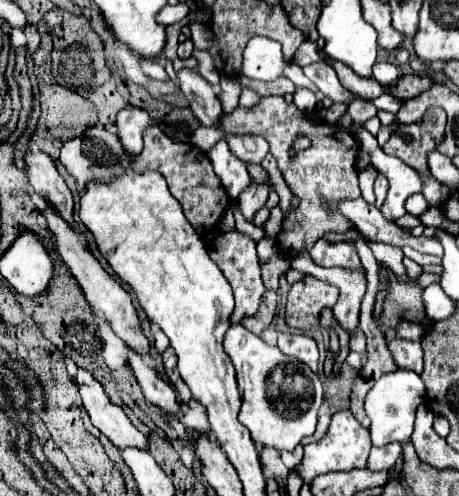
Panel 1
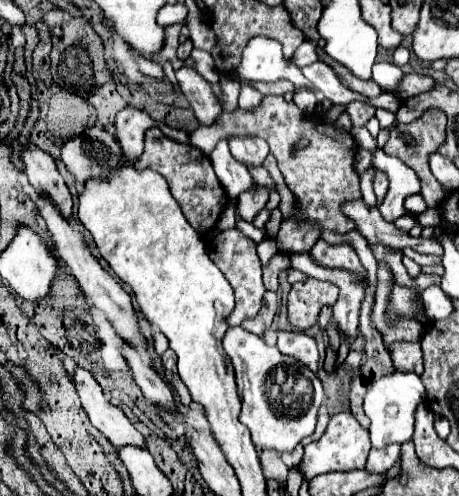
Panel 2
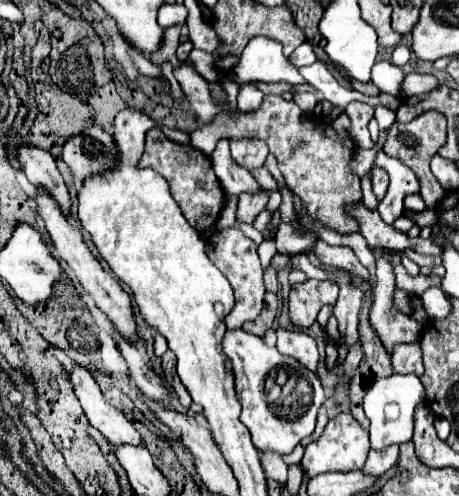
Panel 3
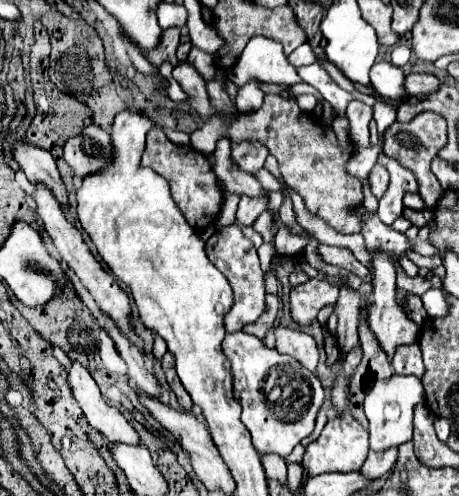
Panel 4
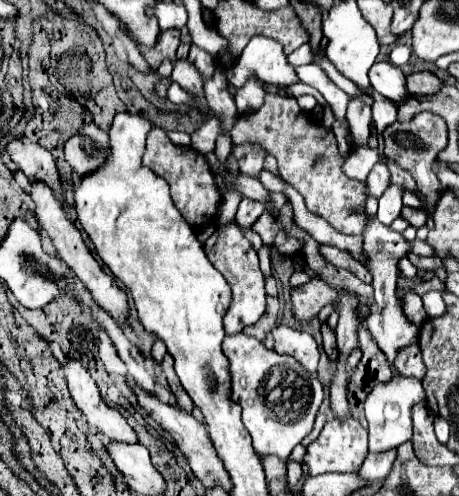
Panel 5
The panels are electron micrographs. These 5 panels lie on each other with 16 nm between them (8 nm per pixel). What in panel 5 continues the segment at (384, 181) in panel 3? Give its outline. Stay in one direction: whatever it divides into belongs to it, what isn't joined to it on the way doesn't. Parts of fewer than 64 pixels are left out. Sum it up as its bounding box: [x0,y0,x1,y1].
[368,164,390,198]

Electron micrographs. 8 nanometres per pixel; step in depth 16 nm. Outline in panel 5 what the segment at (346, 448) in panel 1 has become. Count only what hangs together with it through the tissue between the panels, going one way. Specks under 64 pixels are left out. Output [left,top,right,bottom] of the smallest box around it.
[304,416,368,476]

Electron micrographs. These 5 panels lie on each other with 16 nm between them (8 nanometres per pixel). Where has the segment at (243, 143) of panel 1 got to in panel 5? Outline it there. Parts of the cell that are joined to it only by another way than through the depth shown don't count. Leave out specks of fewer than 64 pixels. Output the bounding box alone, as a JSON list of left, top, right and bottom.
[232,144,266,176]

